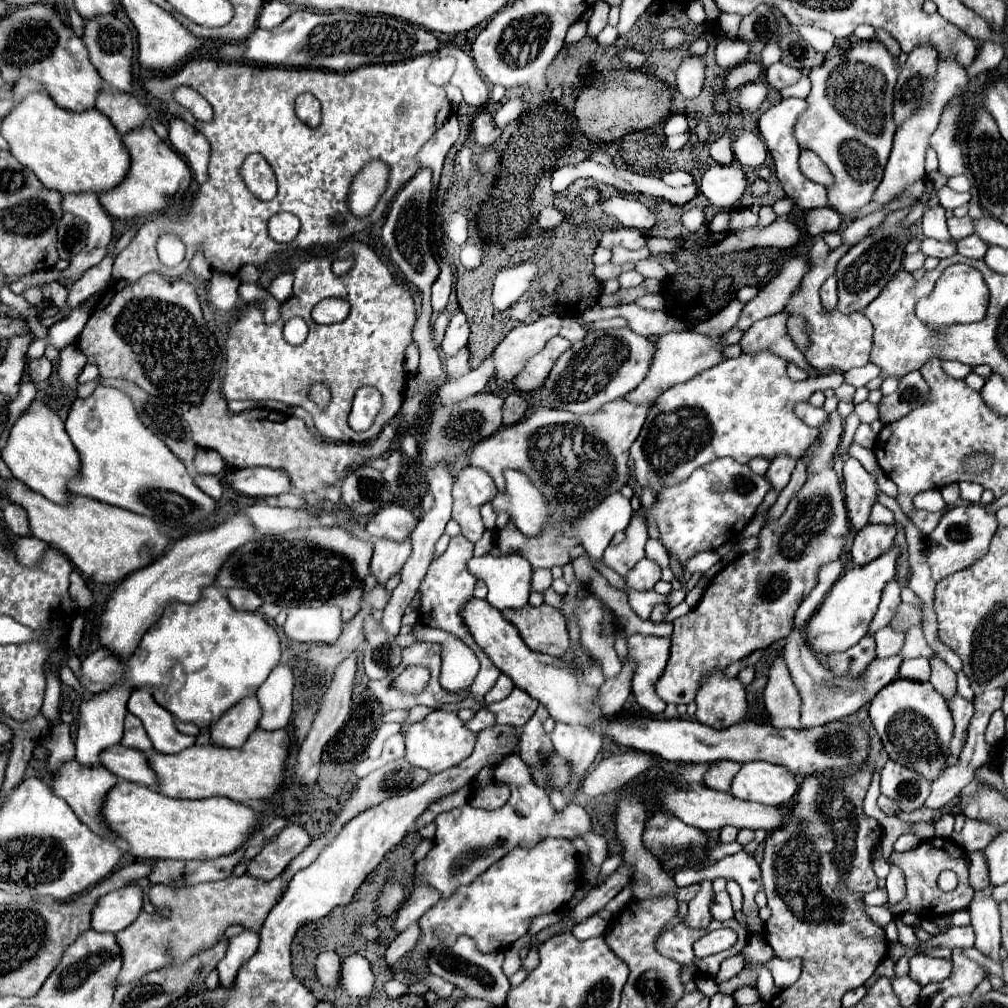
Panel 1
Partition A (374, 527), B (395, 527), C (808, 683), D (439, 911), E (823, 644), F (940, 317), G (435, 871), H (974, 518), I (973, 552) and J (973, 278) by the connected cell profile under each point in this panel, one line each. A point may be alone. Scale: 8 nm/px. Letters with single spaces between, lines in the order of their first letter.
A B
C
D
E
F J
G
H I

